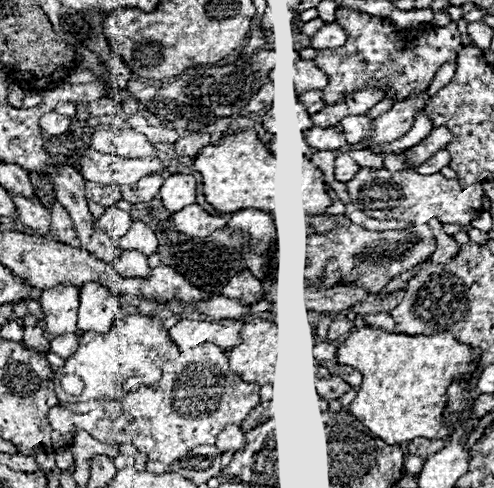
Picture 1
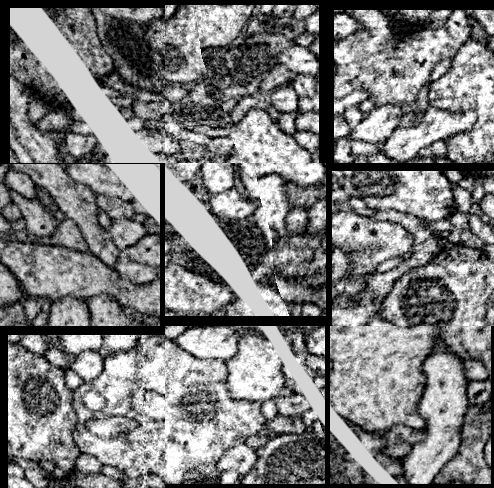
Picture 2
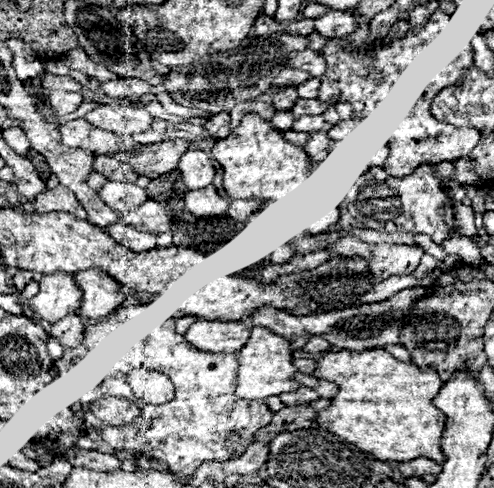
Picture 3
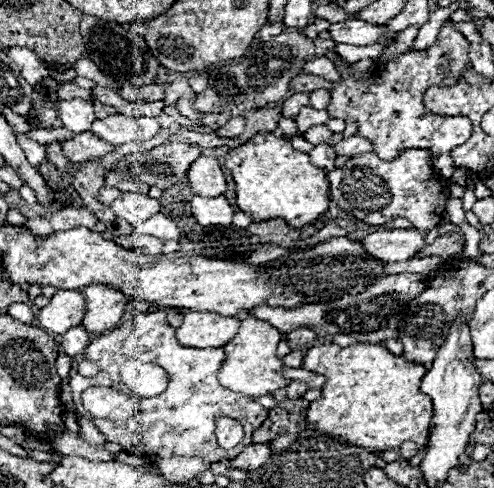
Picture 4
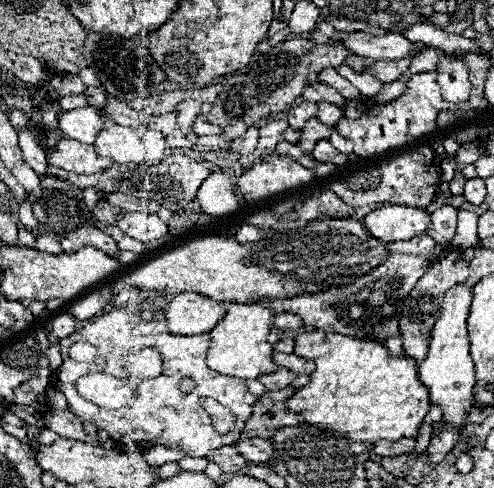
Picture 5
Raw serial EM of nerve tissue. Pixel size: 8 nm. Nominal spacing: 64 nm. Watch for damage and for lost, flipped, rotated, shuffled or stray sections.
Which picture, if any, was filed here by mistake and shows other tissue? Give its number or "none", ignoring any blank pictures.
none

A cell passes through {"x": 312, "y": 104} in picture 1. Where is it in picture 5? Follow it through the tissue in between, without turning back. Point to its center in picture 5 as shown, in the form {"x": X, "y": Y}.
{"x": 328, "y": 115}

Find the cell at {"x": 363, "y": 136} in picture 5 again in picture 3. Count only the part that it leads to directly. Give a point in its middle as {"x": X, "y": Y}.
{"x": 377, "y": 79}

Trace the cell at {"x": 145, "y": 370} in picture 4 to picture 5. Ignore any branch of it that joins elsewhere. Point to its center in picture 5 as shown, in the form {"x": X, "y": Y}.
{"x": 147, "y": 365}

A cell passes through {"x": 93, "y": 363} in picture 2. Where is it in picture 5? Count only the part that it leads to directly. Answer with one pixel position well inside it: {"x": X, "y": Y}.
{"x": 63, "y": 325}

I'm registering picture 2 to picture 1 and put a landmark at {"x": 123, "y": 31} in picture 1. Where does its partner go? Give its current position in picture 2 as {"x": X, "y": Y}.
{"x": 159, "y": 37}

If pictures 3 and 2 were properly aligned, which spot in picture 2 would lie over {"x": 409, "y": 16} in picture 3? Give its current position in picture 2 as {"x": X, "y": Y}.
{"x": 427, "y": 16}

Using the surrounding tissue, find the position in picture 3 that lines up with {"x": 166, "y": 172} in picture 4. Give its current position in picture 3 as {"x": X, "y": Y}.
{"x": 154, "y": 161}

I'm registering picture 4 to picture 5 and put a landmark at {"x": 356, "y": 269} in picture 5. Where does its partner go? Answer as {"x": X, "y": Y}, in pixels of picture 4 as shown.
{"x": 364, "y": 285}

